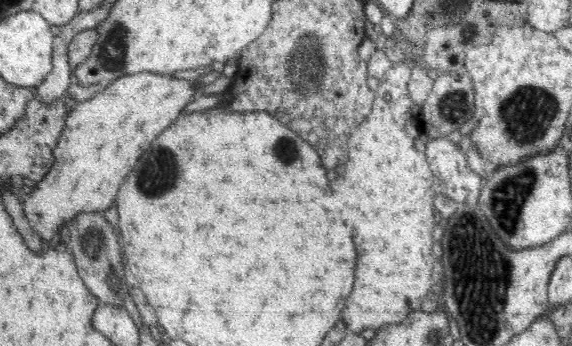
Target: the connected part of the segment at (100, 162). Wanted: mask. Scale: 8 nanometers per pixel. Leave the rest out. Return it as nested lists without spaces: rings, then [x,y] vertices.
[[[139,72],[106,83],[105,88],[95,93],[93,98],[78,103],[67,115],[59,142],[53,148],[53,164],[47,174],[32,185],[31,192],[22,201],[24,215],[37,236],[49,242],[77,214],[107,210],[115,202],[121,183],[133,170],[137,159],[154,142],[154,138],[181,115],[181,110],[195,95],[202,94],[201,88],[193,88],[195,83],[195,80],[186,81],[173,76],[157,76],[154,72]]]

